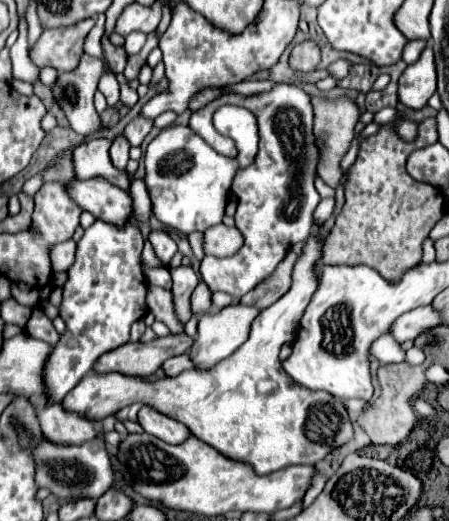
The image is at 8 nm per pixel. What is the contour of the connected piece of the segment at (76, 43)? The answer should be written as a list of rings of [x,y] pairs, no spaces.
[[[89,18],[89,20],[81,20],[81,24],[73,24],[73,28],[43,30],[37,46],[31,52],[31,60],[39,68],[51,66],[57,72],[75,70],[83,56],[85,38],[93,26],[95,26],[95,18]]]

